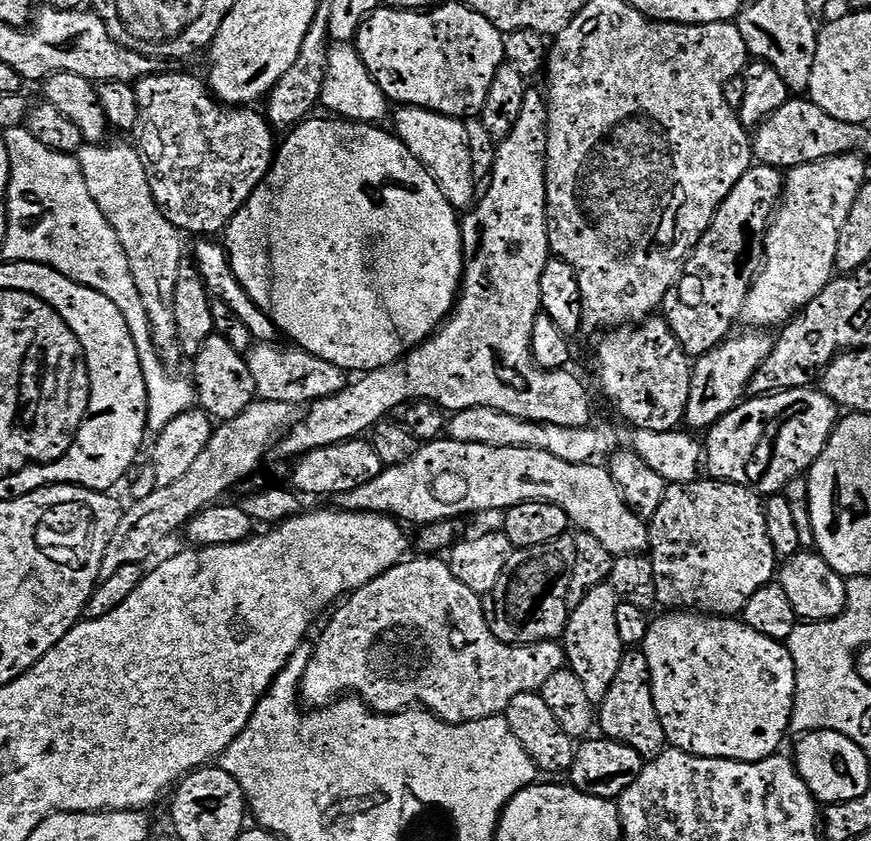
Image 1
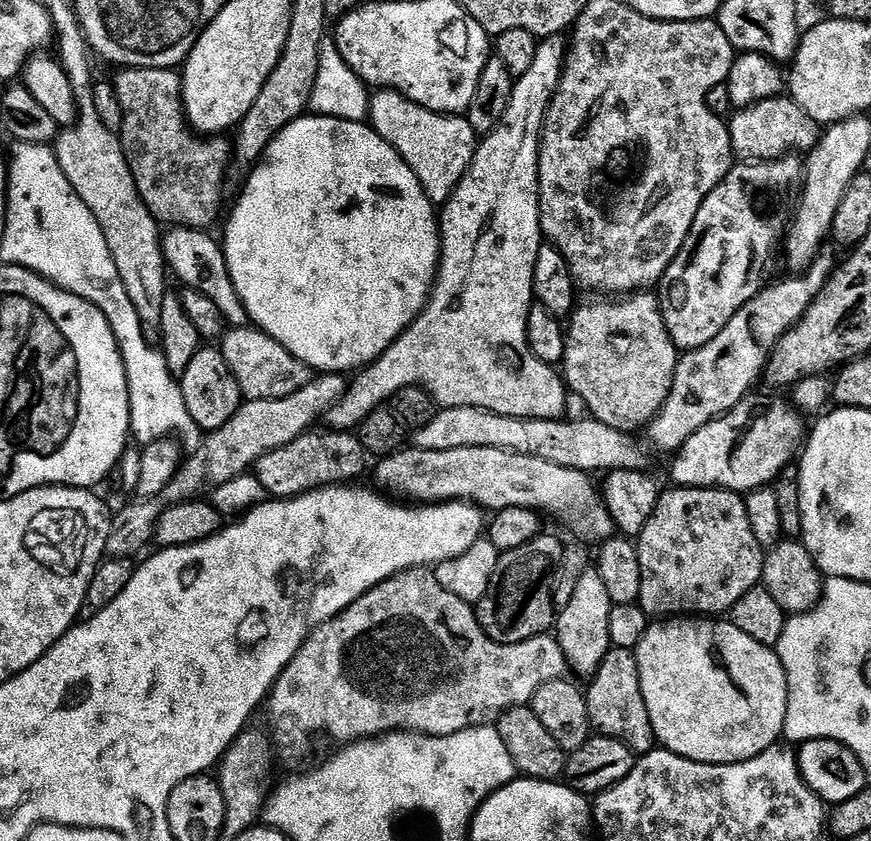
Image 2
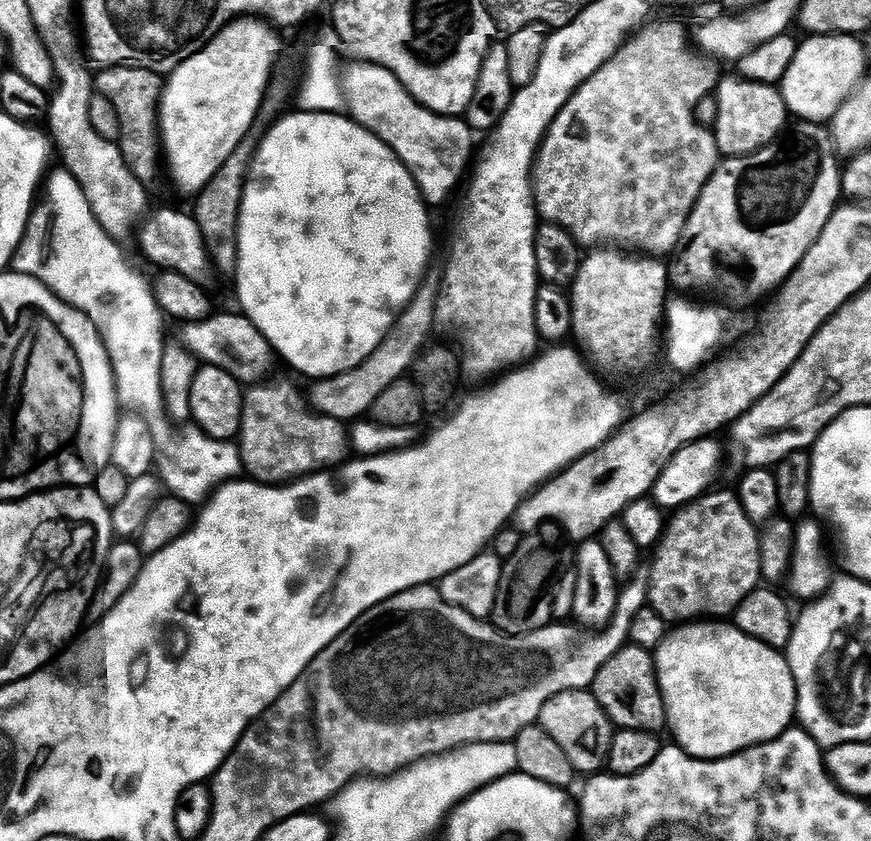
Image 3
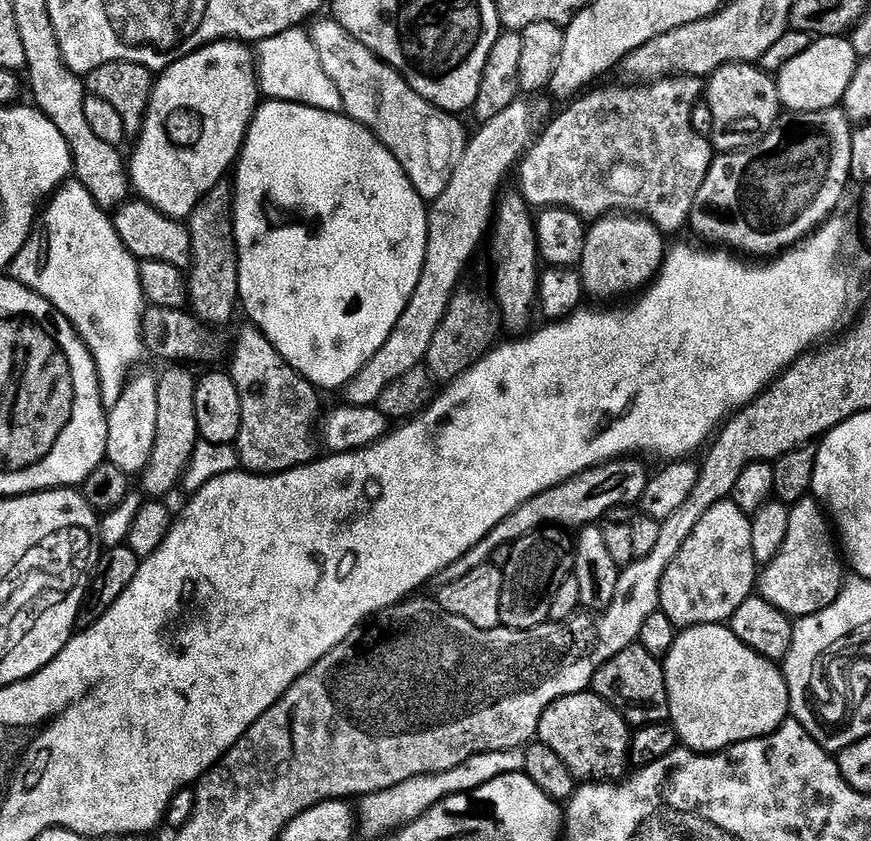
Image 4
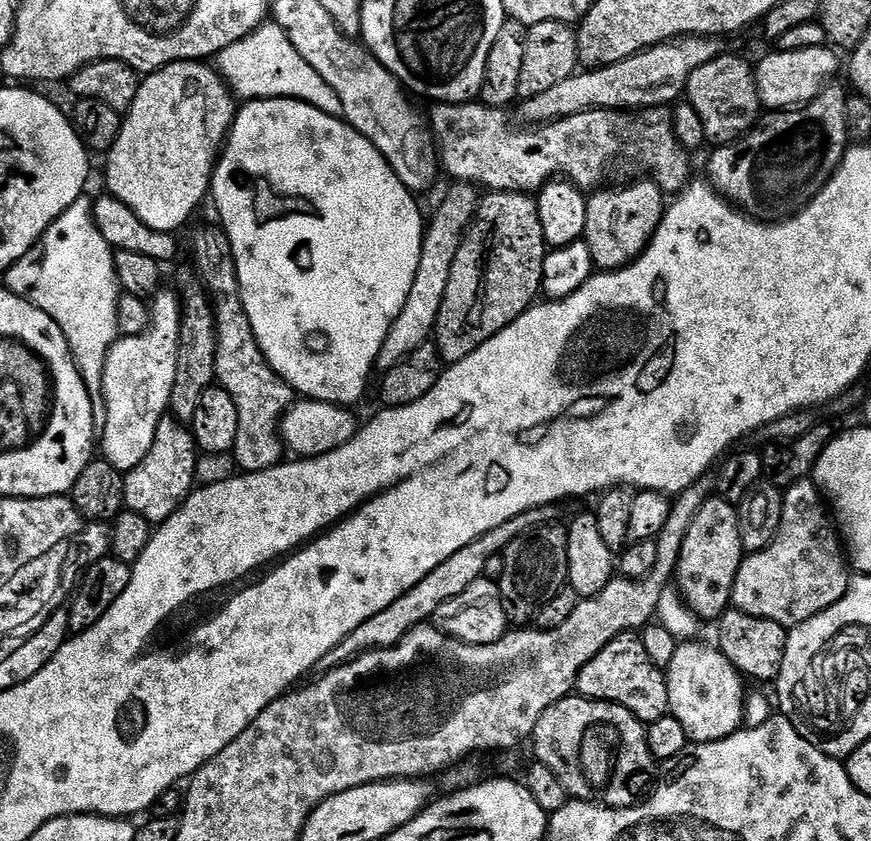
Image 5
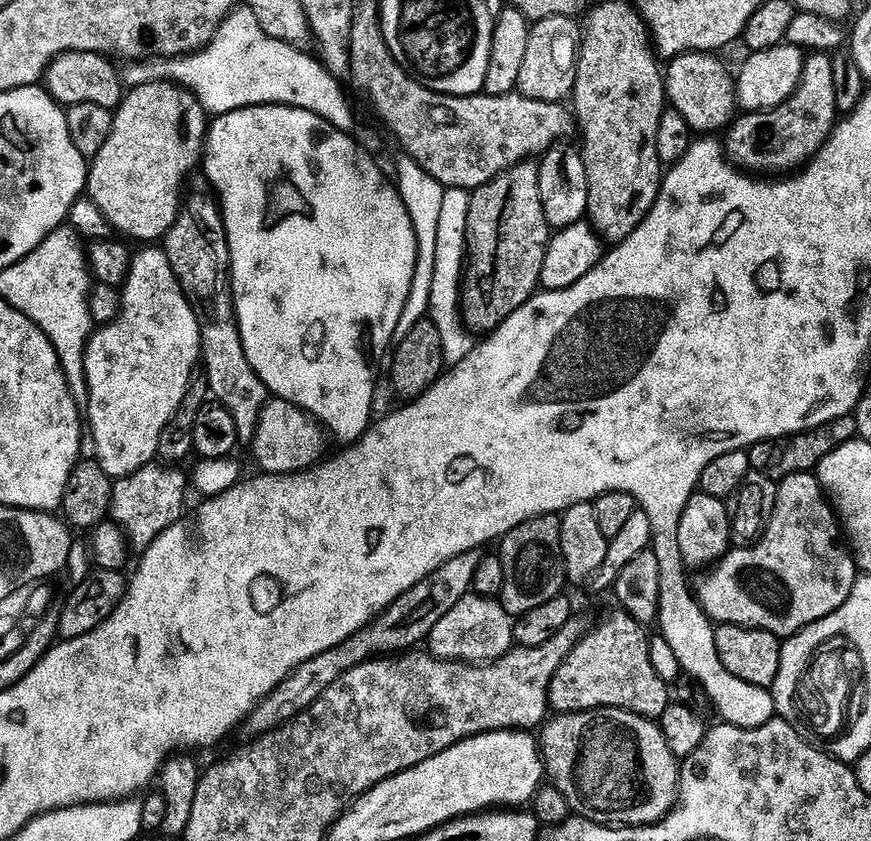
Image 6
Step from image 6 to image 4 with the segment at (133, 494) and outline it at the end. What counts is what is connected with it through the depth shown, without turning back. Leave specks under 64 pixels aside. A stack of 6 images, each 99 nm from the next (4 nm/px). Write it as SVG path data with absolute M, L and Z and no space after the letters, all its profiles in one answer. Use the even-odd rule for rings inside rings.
M172 366L168 373L158 380L158 428L152 457L144 467L142 492L148 498L168 498L172 491L181 487L184 474L191 462L198 441L198 418L194 410L194 394L196 393L197 377L187 372L187 367Z

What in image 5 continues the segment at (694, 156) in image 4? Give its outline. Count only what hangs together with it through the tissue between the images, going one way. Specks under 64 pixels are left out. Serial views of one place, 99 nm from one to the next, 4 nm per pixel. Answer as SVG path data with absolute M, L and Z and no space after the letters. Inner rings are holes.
M479 102L462 104L437 103L430 116L430 131L436 141L438 164L453 177L456 182L467 182L493 192L539 193L550 180L561 176L579 186L582 190L596 190L605 183L604 180L617 164L624 168L627 164L637 164L641 173L647 174L661 192L675 194L690 183L693 175L692 164L688 161L688 152L680 145L676 132L672 129L672 116L664 106L646 108L629 114L624 110L611 108L594 108L590 112L566 116L553 120L547 126L536 126L533 132L500 132L501 109L489 108Z

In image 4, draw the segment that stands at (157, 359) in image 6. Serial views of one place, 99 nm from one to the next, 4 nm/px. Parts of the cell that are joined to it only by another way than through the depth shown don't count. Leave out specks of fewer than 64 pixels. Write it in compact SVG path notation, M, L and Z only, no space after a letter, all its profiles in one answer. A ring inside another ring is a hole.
M136 376L125 383L121 397L108 412L108 454L106 460L129 474L143 473L150 462L158 428L157 377Z

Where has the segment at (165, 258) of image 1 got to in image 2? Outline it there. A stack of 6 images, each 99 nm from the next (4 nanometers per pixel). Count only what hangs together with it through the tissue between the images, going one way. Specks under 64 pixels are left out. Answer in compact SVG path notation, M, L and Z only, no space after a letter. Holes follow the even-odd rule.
M83 105L76 123L65 127L56 137L54 151L73 189L100 220L121 273L140 279L140 292L146 299L163 301L166 263L162 228L136 185L121 137L108 129L94 105Z

